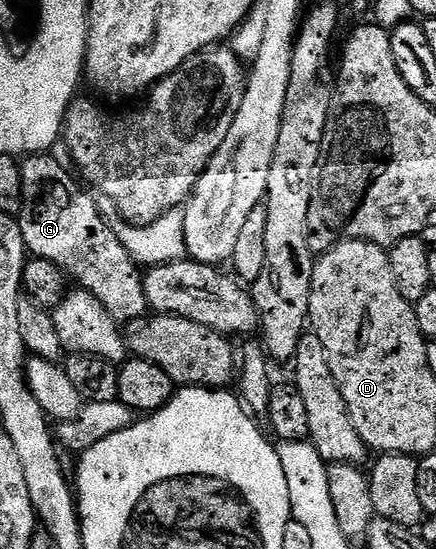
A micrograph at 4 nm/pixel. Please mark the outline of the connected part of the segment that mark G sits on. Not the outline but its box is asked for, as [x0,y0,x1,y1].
[17,154,148,317]

